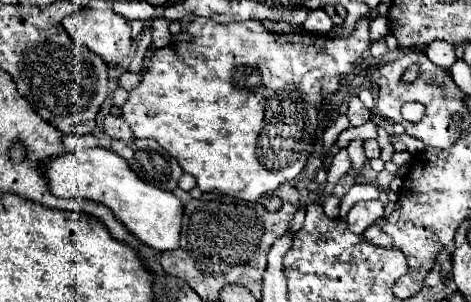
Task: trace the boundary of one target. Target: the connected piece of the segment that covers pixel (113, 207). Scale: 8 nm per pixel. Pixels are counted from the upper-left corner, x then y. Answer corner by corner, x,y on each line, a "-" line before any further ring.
86,148
76,152
64,152
52,156
42,164
42,172
48,178
48,188
58,198
80,198
100,202
122,222
128,232
144,242
156,252
168,252
178,246
180,222
182,222
182,202
160,188
152,188
140,180
126,164
124,158
116,156
106,148

